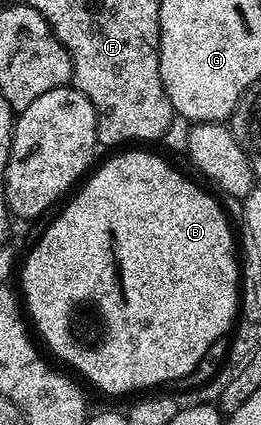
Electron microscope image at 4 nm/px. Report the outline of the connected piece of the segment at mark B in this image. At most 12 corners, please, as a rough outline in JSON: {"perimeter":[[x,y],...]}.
{"perimeter":[[104,161],[20,264],[46,343],[110,396],[235,327],[225,210]]}

